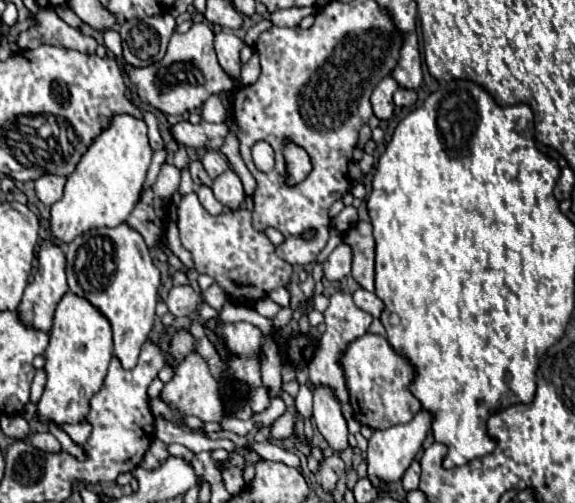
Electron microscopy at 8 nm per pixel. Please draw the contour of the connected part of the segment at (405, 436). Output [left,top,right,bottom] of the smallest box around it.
[366,411,432,485]

